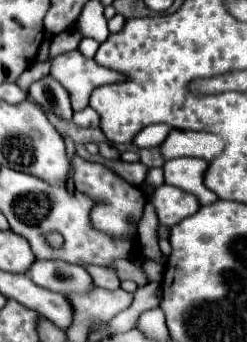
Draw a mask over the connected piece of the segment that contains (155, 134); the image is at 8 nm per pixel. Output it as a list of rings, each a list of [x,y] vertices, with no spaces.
[[[148,125],[132,139],[132,143],[136,147],[158,147],[168,135],[168,131],[170,131],[168,125]]]

